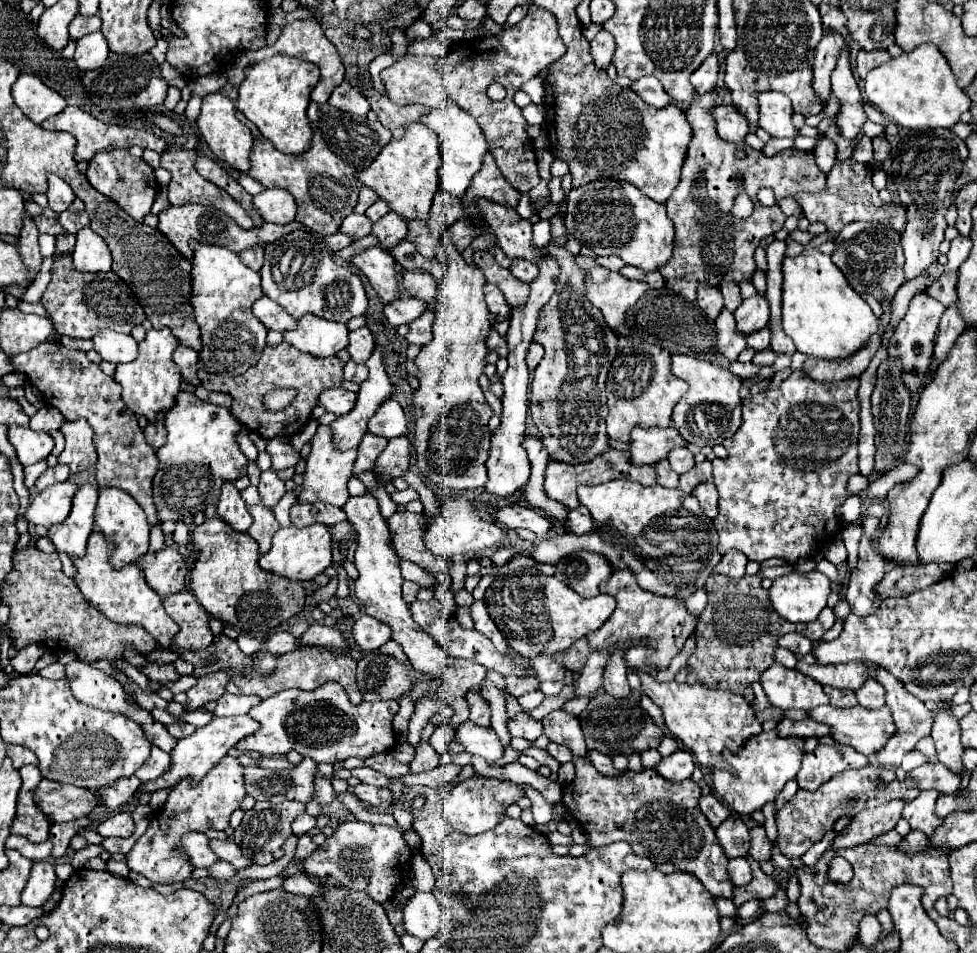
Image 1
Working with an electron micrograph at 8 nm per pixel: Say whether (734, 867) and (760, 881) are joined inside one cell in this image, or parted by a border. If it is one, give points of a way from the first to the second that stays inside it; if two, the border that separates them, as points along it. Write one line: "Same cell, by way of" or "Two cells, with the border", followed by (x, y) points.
Two cells, with the border (734, 886), (744, 886), (749, 884), (749, 882), (752, 880), (752, 868), (745, 857)

